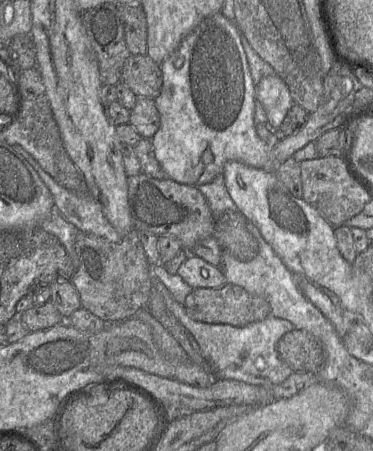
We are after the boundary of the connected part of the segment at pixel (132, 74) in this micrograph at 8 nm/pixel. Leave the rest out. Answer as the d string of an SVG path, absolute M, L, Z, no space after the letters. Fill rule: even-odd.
M131 54L123 67L121 82L138 97L148 97L155 100L162 90L163 74L160 65L148 54Z

